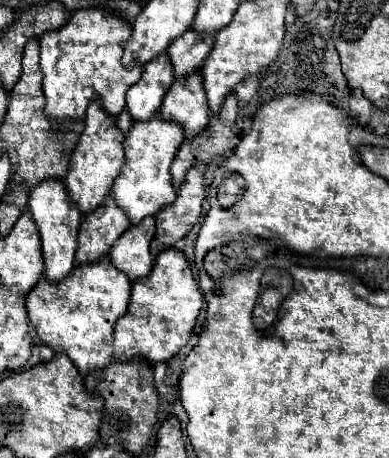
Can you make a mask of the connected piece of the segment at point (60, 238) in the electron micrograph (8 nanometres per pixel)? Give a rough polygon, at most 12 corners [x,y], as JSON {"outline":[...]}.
{"outline":[[42,182],[28,208],[40,230],[44,276],[74,268],[80,210],[64,182]]}

